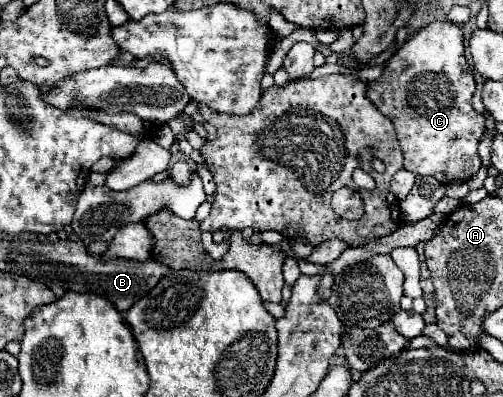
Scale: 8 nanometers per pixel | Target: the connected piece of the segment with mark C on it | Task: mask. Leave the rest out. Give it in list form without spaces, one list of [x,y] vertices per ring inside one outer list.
[[[448,21],[430,23],[428,27],[416,31],[386,63],[382,77],[368,83],[366,87],[366,97],[376,105],[380,113],[390,117],[390,121],[396,127],[396,135],[404,155],[404,169],[412,171],[418,177],[430,175],[444,185],[454,181],[464,183],[478,171],[480,167],[478,141],[486,127],[484,115],[472,109],[472,95],[476,91],[476,81],[464,57],[462,39],[464,39],[462,29],[458,25]]]

